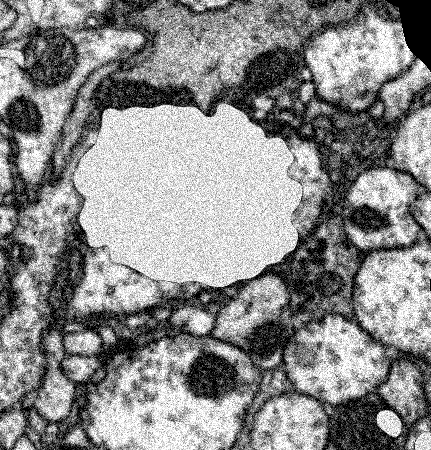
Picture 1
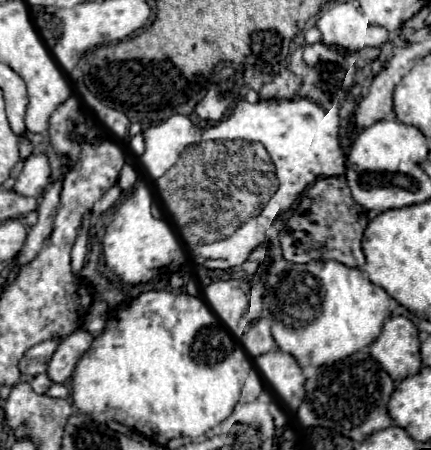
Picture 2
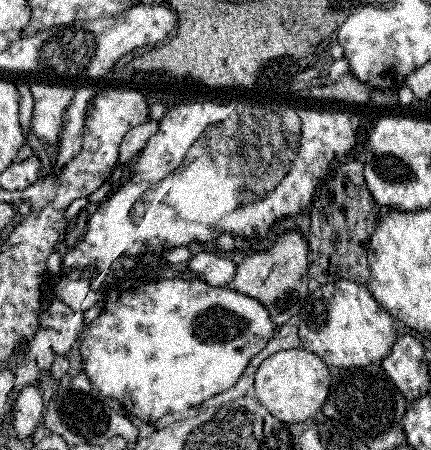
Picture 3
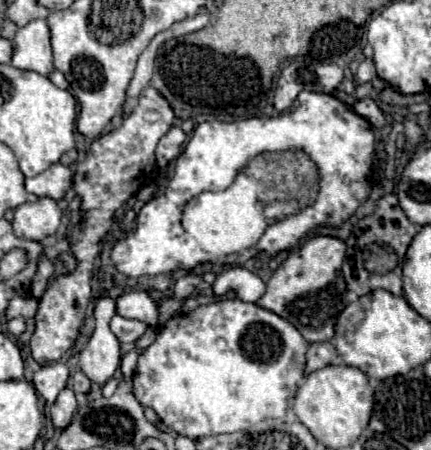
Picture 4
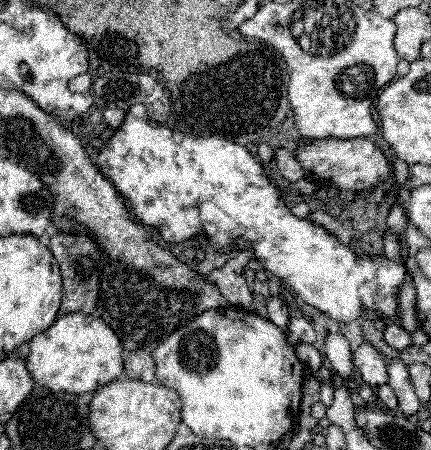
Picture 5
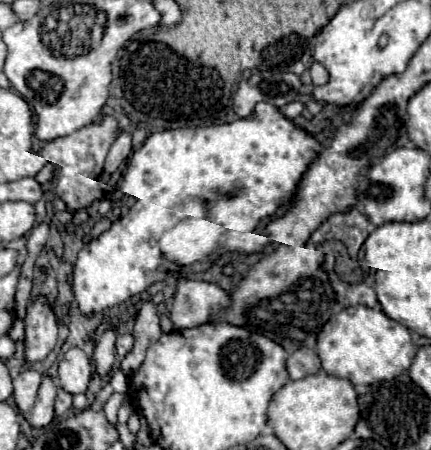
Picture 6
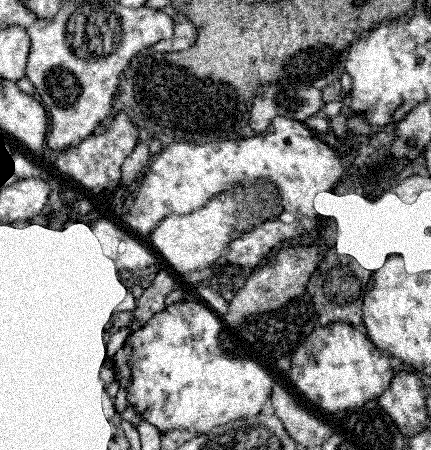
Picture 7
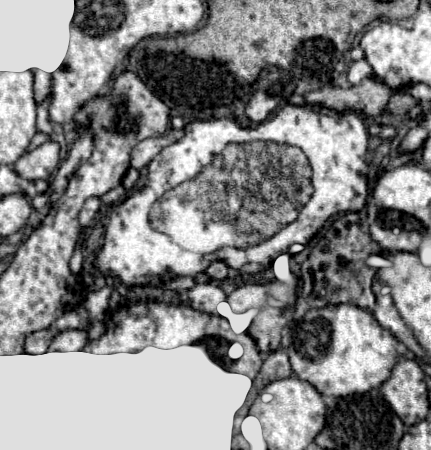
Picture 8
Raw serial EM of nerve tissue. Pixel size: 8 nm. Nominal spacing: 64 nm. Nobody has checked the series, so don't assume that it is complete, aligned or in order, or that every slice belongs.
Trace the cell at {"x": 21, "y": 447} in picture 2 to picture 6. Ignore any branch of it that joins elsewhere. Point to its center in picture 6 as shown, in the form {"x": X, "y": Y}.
{"x": 41, "y": 417}

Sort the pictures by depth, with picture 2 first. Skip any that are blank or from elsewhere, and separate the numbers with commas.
2, 8, 3, 1, 4, 7, 6, 5

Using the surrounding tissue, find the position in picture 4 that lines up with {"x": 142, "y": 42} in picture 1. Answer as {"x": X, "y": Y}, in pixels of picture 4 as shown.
{"x": 208, "y": 6}

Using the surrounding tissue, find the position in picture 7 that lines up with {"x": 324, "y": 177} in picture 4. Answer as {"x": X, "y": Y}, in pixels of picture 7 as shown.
{"x": 295, "y": 198}

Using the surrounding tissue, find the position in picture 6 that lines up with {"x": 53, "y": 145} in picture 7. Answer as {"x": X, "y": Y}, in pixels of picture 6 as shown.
{"x": 38, "y": 136}

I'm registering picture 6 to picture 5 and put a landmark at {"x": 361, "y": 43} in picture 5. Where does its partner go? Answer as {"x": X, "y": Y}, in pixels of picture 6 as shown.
{"x": 36, "y": 50}

